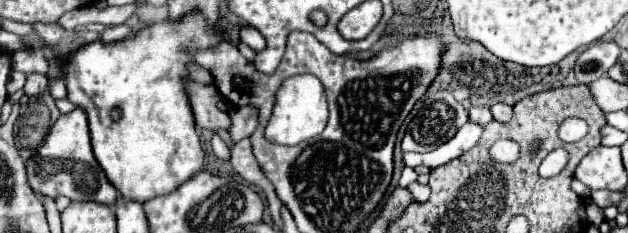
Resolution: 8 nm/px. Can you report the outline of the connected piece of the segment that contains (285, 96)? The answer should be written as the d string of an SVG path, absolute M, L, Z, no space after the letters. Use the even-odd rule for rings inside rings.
M294 76L285 80L276 92L272 116L266 124L264 136L266 140L282 146L296 146L308 138L314 138L322 134L328 122L328 100L326 92L322 88L322 82L318 78L306 78L306 76Z

